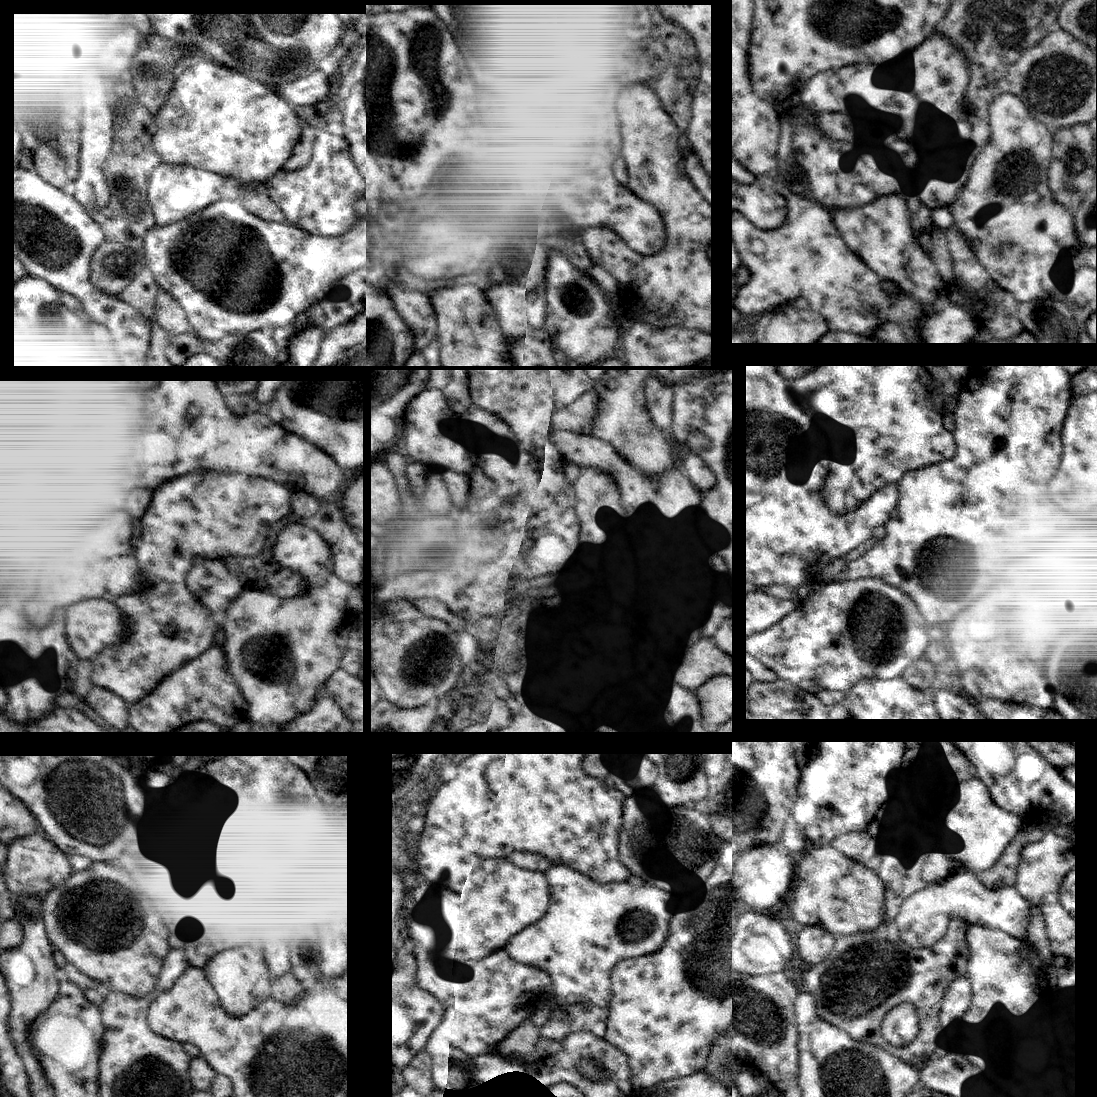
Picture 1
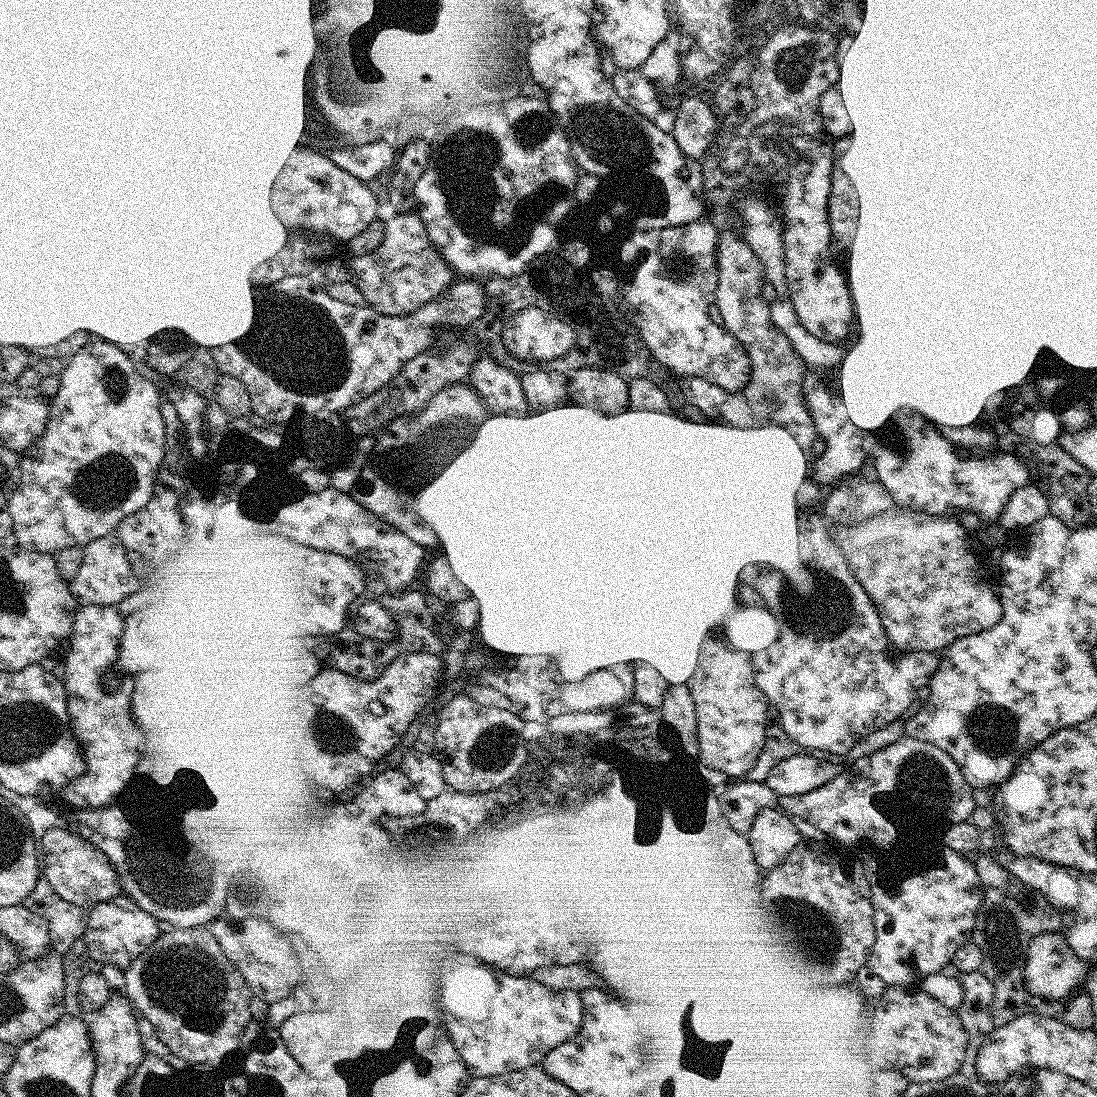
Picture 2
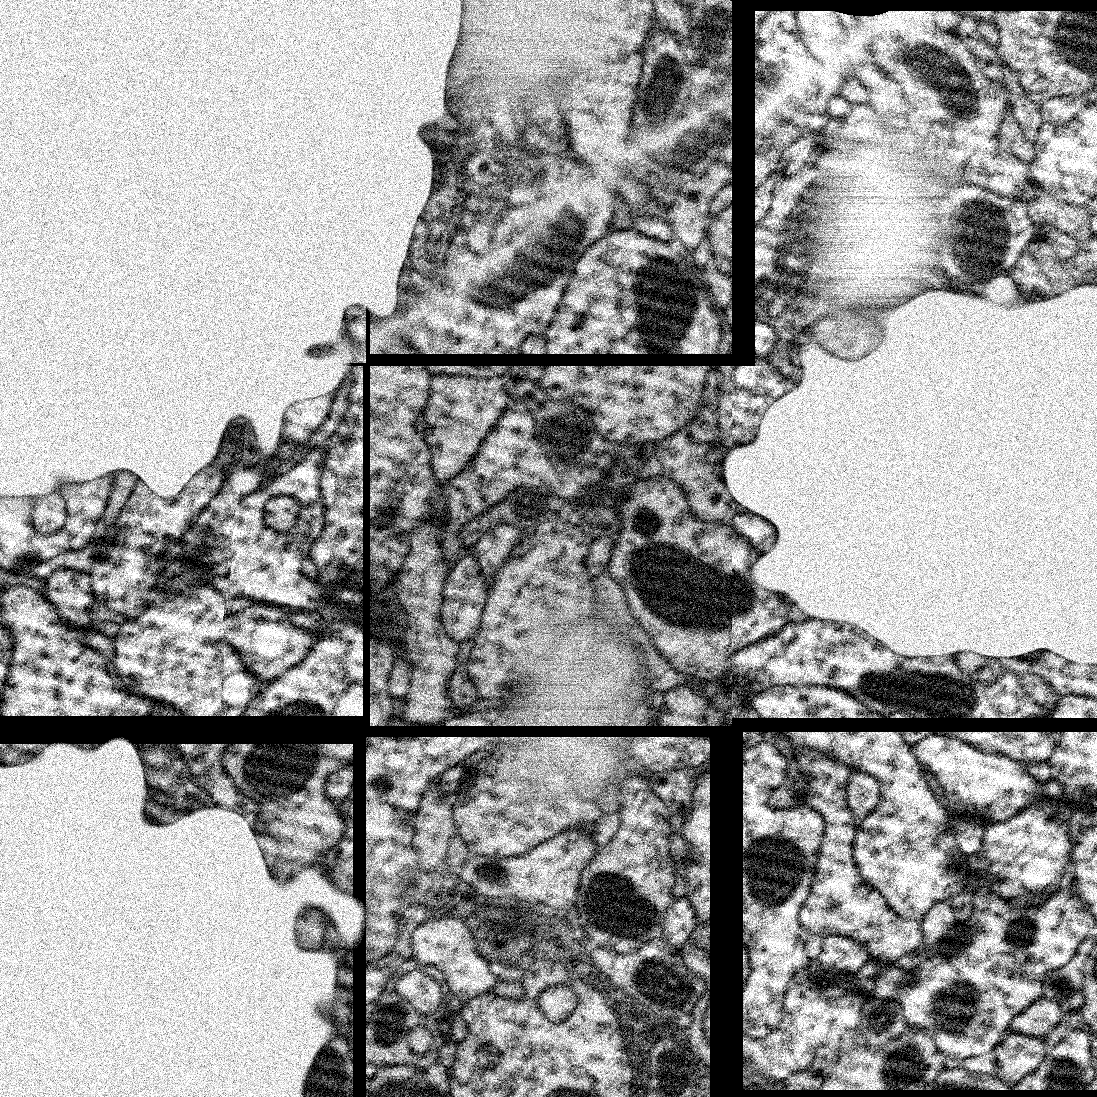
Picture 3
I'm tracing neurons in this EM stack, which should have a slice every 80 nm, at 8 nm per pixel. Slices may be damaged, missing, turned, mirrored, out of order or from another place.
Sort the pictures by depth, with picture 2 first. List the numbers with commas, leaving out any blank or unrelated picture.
2, 1, 3

